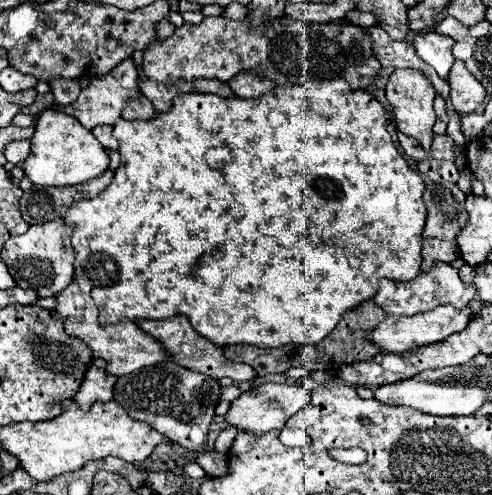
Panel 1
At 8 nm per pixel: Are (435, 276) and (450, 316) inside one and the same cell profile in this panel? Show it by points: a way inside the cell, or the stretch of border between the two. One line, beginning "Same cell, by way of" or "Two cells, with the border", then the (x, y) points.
Two cells, with the border (387, 316), (416, 315), (416, 313), (435, 309), (440, 305), (453, 305), (460, 310), (468, 305)

